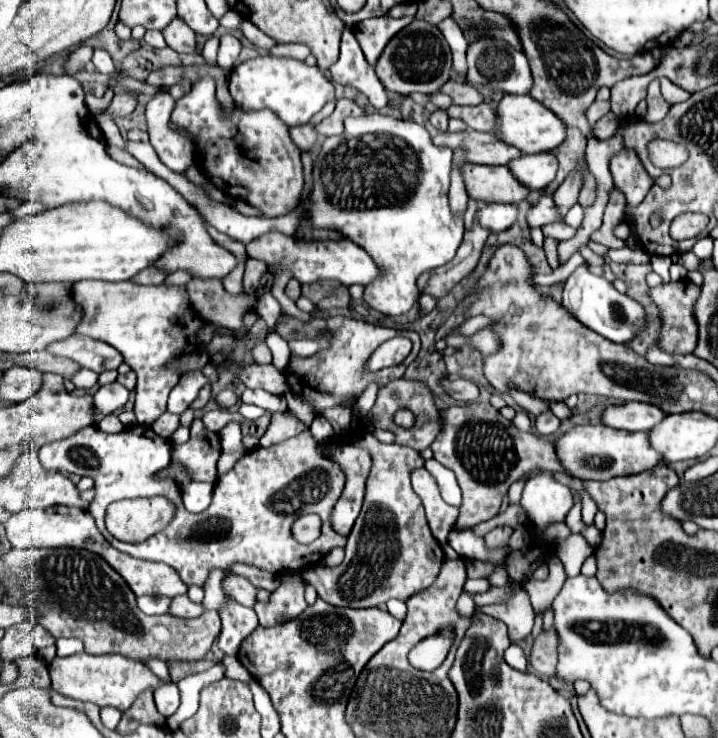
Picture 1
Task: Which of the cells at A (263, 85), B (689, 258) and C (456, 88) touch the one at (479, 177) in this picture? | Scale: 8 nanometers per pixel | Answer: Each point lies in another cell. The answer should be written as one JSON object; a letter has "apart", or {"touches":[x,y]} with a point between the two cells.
{"A":"apart","B":"apart","C":"apart"}

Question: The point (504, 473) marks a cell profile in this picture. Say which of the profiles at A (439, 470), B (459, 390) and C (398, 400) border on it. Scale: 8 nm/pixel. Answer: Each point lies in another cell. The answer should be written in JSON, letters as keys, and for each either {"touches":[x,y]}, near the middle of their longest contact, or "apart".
{"A":{"touches":[455,478]},"B":{"touches":[467,403]},"C":{"touches":[439,429]}}

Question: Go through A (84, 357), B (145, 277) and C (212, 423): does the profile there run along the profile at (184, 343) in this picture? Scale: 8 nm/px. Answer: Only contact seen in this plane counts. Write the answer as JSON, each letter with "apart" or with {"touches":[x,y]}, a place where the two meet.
{"A":{"touches":[103,342]},"B":{"touches":[145,285]},"C":"apart"}

